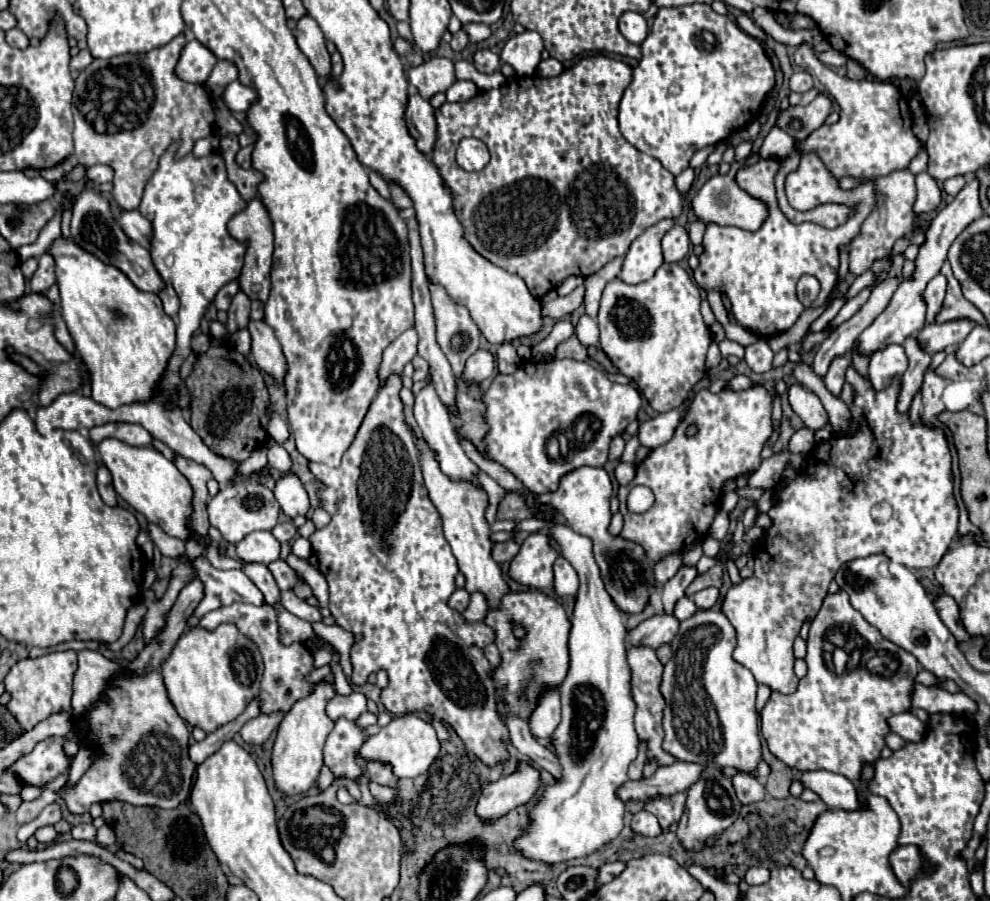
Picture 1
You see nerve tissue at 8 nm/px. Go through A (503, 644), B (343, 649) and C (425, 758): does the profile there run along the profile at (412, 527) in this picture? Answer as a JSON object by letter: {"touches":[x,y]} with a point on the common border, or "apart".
{"A":{"touches":[496,695]},"B":{"touches":[350,659]},"C":{"touches":[412,712]}}

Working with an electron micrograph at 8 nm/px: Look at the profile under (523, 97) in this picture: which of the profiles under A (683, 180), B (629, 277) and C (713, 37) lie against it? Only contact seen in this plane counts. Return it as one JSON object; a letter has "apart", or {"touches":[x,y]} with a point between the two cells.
{"A":{"touches":[677,188]},"B":{"touches":[645,230]},"C":{"touches":[629,141]}}

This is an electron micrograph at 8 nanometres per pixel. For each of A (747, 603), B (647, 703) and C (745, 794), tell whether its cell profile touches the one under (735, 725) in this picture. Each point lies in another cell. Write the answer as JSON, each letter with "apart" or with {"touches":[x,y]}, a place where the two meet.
{"A":{"touches":[736,645]},"B":{"touches":[662,717]},"C":{"touches":[747,773]}}

